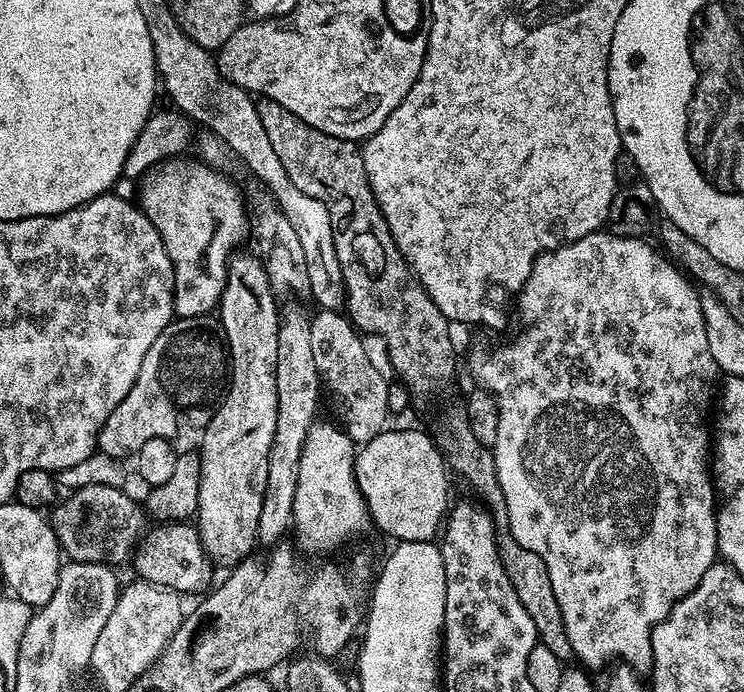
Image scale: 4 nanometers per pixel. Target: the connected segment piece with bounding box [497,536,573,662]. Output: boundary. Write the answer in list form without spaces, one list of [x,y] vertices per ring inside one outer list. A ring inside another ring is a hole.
[[[512,537],[497,540],[500,552],[500,561],[510,584],[514,586],[514,592],[518,596],[518,602],[526,606],[526,614],[534,618],[536,626],[536,638],[539,643],[550,650],[561,662],[568,662],[573,659],[570,638],[566,638],[566,622],[562,622],[562,610],[558,610],[558,598],[554,598],[554,588],[550,583],[550,576],[547,573],[546,564],[538,554],[532,550],[526,550],[519,546]]]

